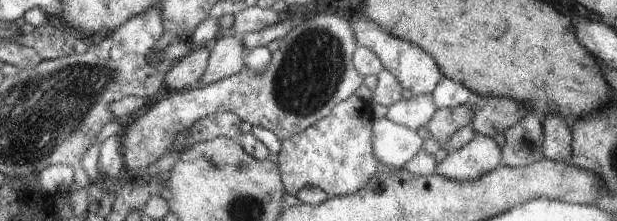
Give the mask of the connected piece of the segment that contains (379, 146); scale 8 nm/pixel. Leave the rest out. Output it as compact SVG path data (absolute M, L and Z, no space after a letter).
M385 116L374 119L371 125L371 152L377 162L402 169L422 145L415 129L391 122Z

